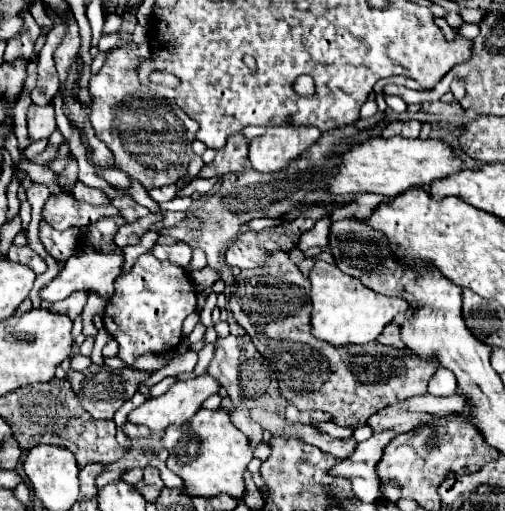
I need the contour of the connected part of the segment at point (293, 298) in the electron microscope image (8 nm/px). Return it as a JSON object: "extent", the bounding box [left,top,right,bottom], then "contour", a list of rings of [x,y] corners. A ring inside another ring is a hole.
{"extent":[230,252,438,426],"contour":[[[270,252],[266,266],[254,268],[254,270],[242,270],[232,284],[230,292],[230,312],[234,320],[246,330],[246,334],[252,338],[254,346],[258,352],[270,362],[282,396],[294,404],[300,411],[312,412],[312,410],[322,410],[334,416],[334,422],[340,426],[364,426],[372,414],[378,410],[392,406],[396,402],[402,402],[410,396],[416,394],[426,394],[428,392],[428,380],[438,370],[436,362],[426,362],[426,358],[418,358],[412,350],[396,350],[396,348],[386,348],[378,342],[370,342],[364,346],[346,346],[346,348],[336,348],[330,346],[328,342],[322,342],[310,334],[310,306],[306,294],[310,294],[310,282],[304,278],[304,274],[288,262],[286,252]],[[252,280],[280,280],[280,288],[276,286],[264,286],[256,284]]]}

